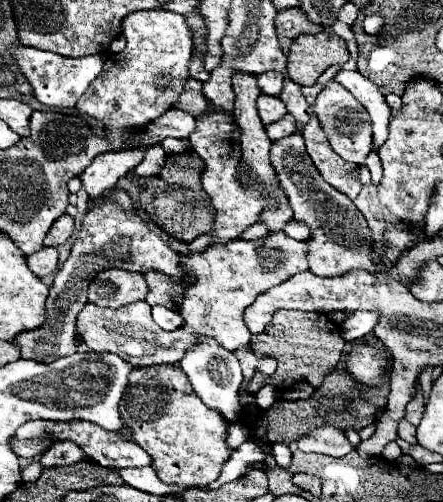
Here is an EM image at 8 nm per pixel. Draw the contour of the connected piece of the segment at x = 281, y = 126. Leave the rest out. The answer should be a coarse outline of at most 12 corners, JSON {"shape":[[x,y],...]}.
{"shape":[[291,114],[265,126],[269,140],[285,138],[295,132]]}

